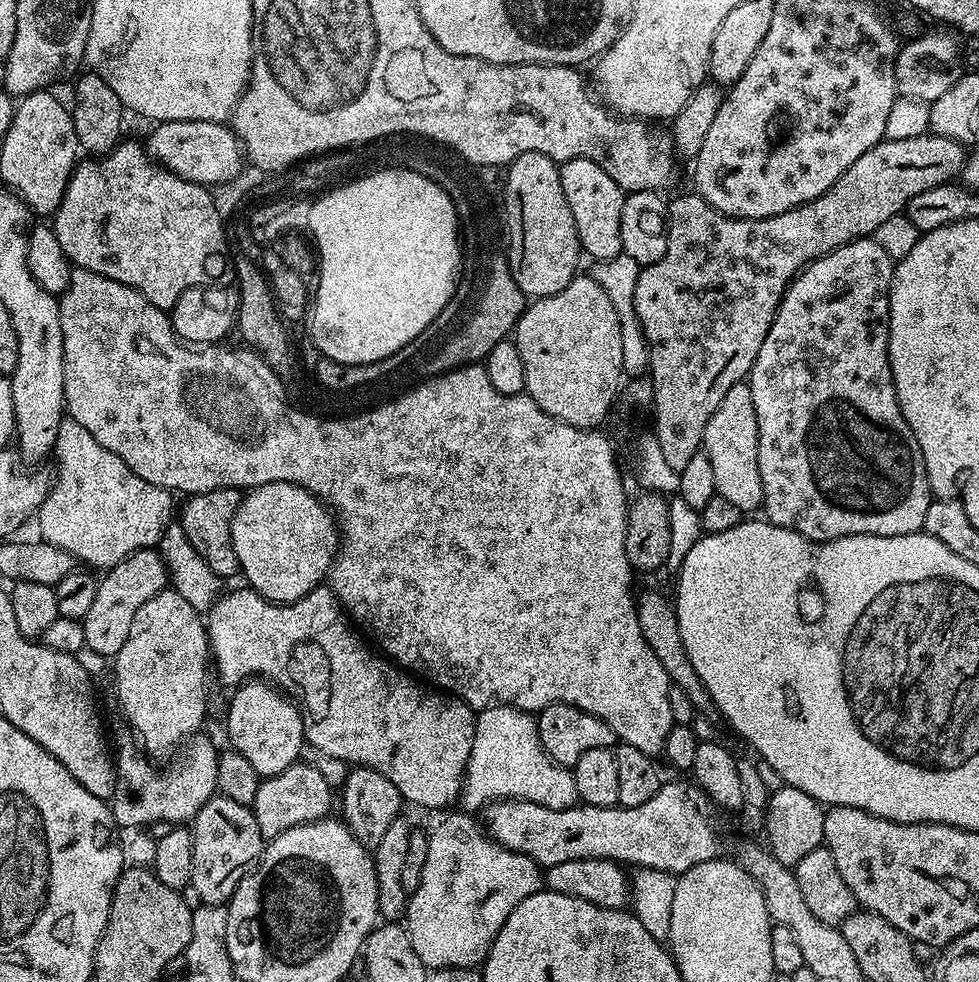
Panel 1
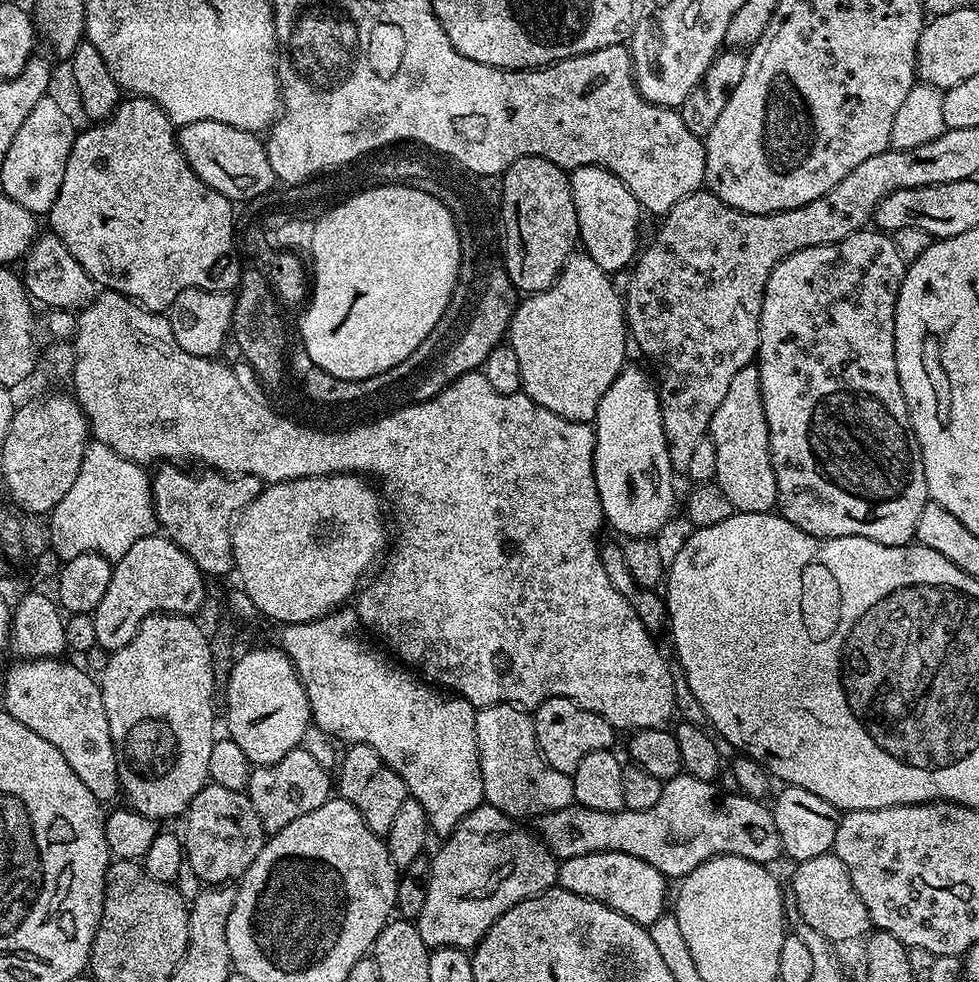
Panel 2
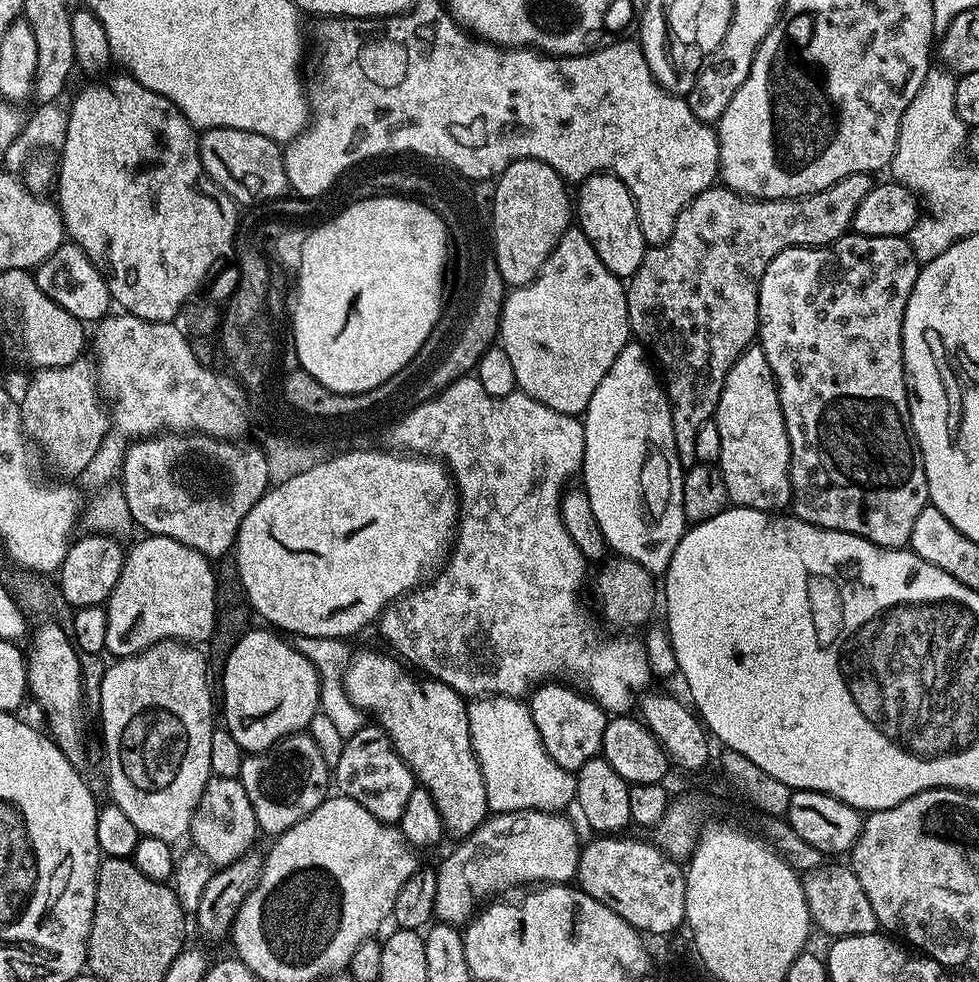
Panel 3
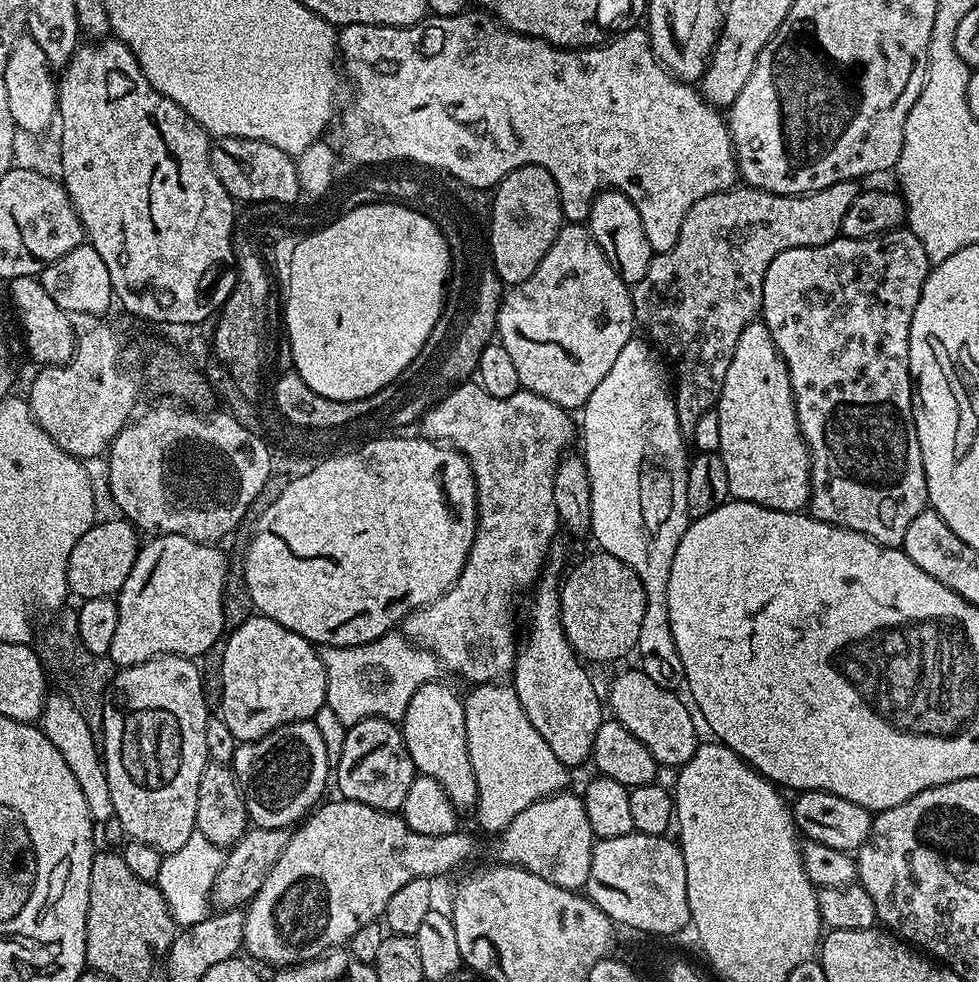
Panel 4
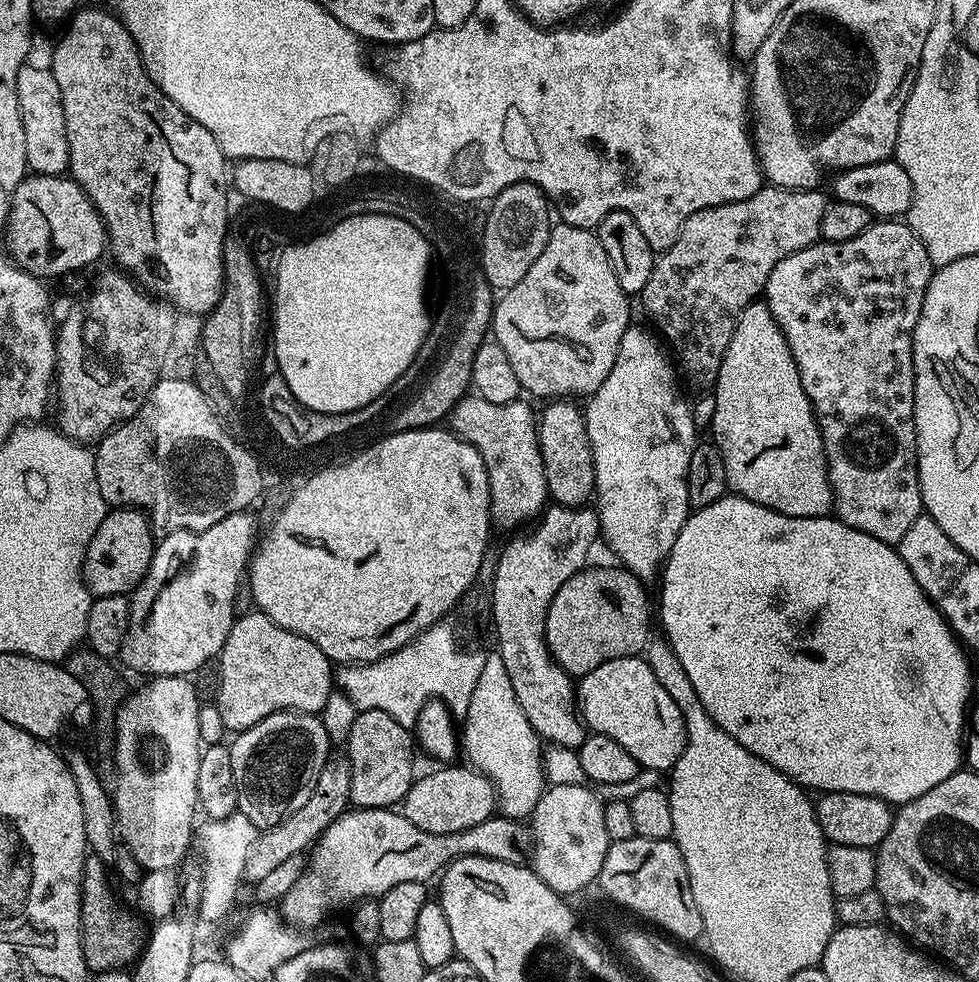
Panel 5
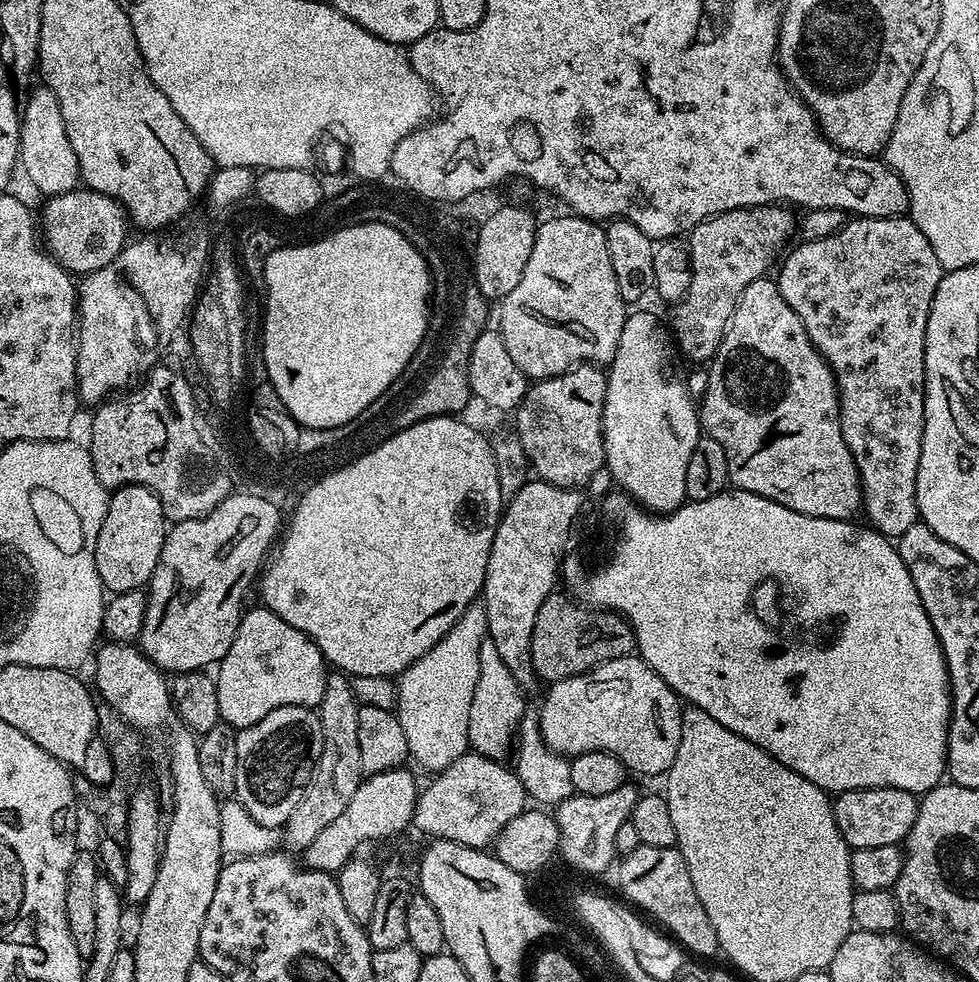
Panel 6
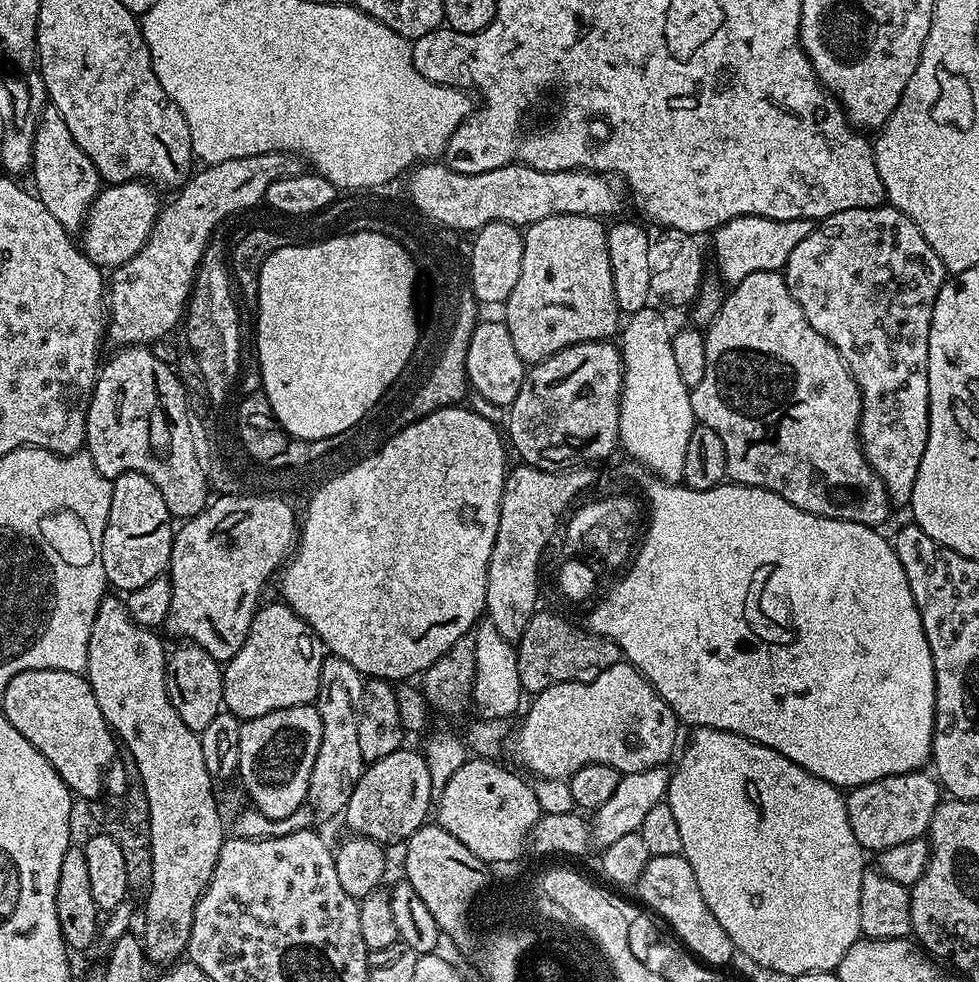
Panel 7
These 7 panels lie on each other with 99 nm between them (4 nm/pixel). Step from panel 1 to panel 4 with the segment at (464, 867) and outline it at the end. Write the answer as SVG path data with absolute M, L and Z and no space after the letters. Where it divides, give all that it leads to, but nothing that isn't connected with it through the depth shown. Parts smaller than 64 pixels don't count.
M561 790L555 796L547 796L522 810L514 822L499 833L496 844L496 860L525 868L538 878L546 878L554 886L580 890L587 885L590 874L590 858L594 837L590 830L590 818L586 818L586 806L572 790Z

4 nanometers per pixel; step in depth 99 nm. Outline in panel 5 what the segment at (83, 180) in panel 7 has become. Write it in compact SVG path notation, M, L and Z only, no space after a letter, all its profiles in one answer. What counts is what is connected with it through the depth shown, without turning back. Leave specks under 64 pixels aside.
M26 62L18 70L18 106L22 130L26 134L26 162L37 176L63 176L68 172L68 143L66 118L62 110L62 94L54 82L51 67L39 68Z

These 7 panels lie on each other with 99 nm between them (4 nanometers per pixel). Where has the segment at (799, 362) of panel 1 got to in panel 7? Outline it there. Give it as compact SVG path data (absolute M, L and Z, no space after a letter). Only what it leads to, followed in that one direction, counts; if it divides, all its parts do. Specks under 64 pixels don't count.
M891 206L851 208L819 221L813 227L812 232L806 234L806 238L802 238L802 242L798 242L798 246L794 246L794 250L790 250L790 258L784 263L782 275L790 294L794 294L794 302L798 302L798 306L802 306L802 314L806 314L806 322L810 322L810 326L814 326L814 330L818 330L818 334L822 334L822 338L826 338L826 342L830 342L834 346L834 350L838 350L838 354L842 354L842 362L846 362L846 366L858 386L862 402L860 443L864 446L864 456L868 459L868 465L875 470L878 478L882 478L888 491L889 501L893 505L907 505L912 498L914 478L918 474L918 466L922 462L922 454L926 450L926 438L928 437L930 322L934 314L934 302L946 279L944 264L938 258L938 254L934 254L930 242L926 242L926 238L922 238L922 230L918 230L918 226L914 226L914 222L910 222L910 218L906 218L906 214L902 214Z

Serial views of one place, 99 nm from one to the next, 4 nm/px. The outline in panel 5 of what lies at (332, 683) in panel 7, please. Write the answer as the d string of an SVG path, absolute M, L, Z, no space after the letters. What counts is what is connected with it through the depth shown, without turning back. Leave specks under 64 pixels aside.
M329 755L328 761L322 766L322 774L318 774L318 782L310 794L306 806L302 810L294 810L282 822L278 822L272 828L263 829L257 835L254 846L250 846L250 851L246 858L243 879L255 882L266 878L266 874L276 869L286 858L307 853L315 845L316 841L327 828L333 824L343 812L350 808L350 762L347 755Z

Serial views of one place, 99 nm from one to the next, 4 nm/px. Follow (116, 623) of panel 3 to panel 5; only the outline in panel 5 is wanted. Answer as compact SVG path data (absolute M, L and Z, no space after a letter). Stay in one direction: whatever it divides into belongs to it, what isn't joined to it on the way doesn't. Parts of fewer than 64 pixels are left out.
M245 510L235 512L226 518L222 518L222 522L214 522L214 526L210 526L204 532L170 532L163 537L164 540L155 545L152 549L152 557L150 558L150 566L146 570L146 574L140 579L139 584L132 589L128 605L130 606L130 622L126 630L126 638L120 647L119 659L124 660L124 664L132 672L141 672L144 678L153 676L186 676L191 677L199 668L205 667L209 662L215 661L220 655L220 651L224 649L226 638L232 629L234 613L236 612L236 591L242 586L242 581L246 576L246 569L250 564L250 557L258 543L258 532L256 536L256 520L252 517L251 511Z

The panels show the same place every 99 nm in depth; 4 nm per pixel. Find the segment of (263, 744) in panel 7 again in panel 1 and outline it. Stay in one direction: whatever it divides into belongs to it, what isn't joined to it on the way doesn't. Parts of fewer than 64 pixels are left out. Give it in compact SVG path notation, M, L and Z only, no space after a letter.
M297 762L282 770L282 774L263 777L258 786L258 798L254 798L250 807L258 822L258 830L265 841L270 841L294 826L325 819L331 813L328 811L332 804L334 808L333 785L328 784L312 764Z

